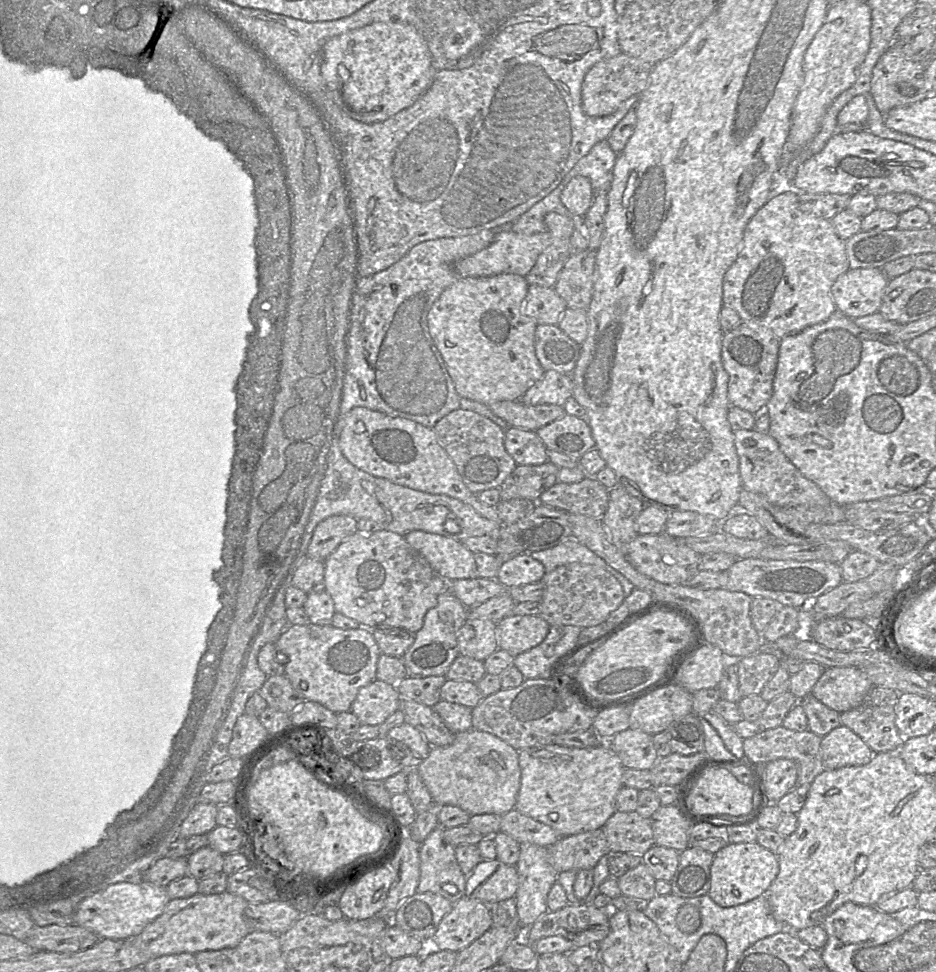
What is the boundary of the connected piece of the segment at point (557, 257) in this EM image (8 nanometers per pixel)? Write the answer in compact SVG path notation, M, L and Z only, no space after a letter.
M556 212L547 213L544 222L550 234L549 244L524 278L528 285L552 288L570 256L570 238L578 222L573 216Z

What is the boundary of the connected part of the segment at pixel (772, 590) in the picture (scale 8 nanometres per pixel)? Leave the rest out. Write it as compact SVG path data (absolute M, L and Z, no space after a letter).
M761 558L737 559L727 570L728 582L724 589L744 592L754 597L766 597L797 609L805 609L812 601L843 582L839 564L827 561L764 560Z

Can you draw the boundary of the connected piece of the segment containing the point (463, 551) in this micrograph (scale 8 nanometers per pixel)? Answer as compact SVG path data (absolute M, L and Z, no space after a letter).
M419 530L406 534L405 540L446 581L478 577L474 553L462 542Z

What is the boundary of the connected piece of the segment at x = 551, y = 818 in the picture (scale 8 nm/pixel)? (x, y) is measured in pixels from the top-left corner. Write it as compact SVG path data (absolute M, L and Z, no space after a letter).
M607 742L589 748L574 748L557 744L524 748L519 750L519 766L521 778L515 809L550 826L561 837L602 828L617 811L616 795L623 787L622 775L625 768Z

